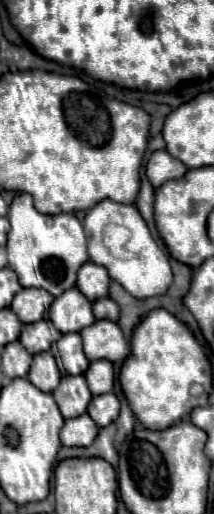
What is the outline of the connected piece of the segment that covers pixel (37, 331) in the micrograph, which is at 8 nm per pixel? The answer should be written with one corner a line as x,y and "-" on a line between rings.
45,320
41,322
33,322
33,324
25,324
23,332
19,336
19,342
29,350
29,354
39,354
51,348
51,332

